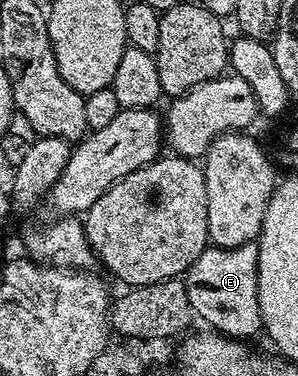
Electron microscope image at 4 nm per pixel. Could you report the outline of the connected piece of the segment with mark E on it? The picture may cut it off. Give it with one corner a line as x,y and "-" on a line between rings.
259,243
243,244
233,248
209,246
183,277
190,306
197,317
205,320
209,329
234,340
251,341
251,336
261,335
262,314
258,306

